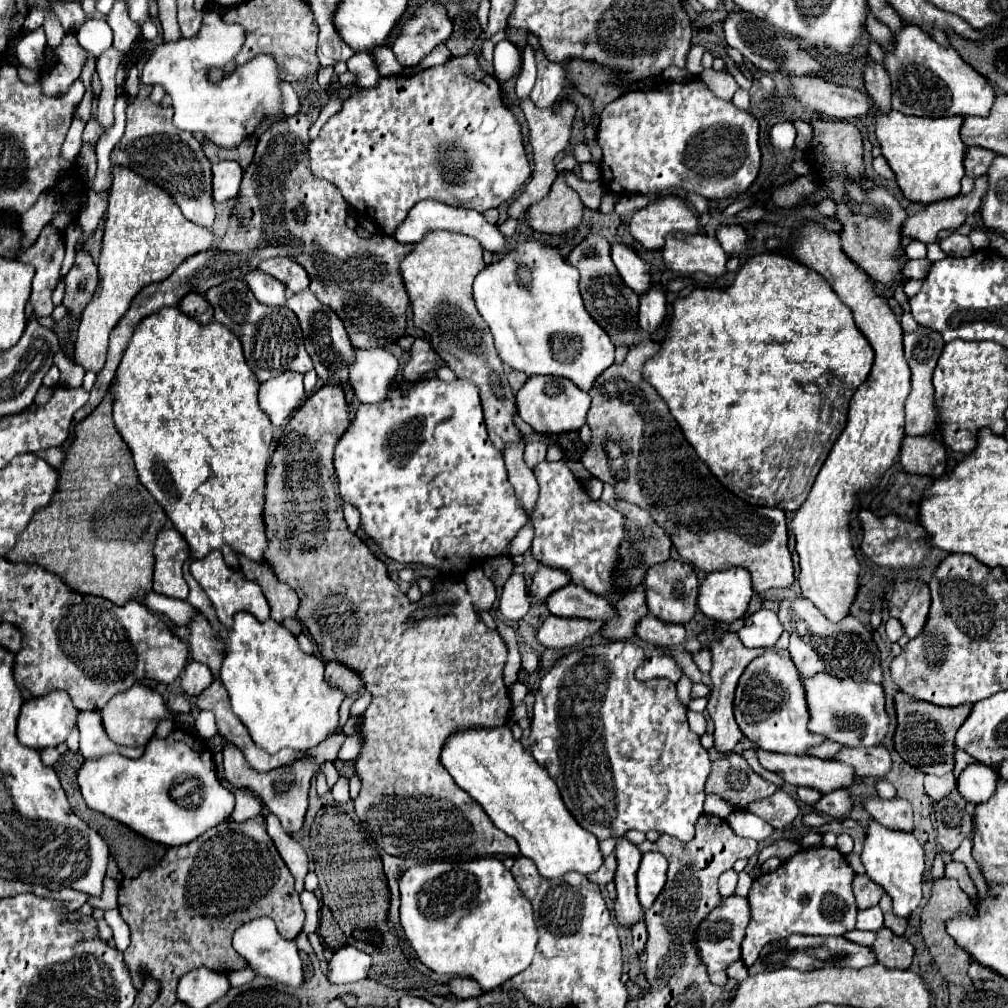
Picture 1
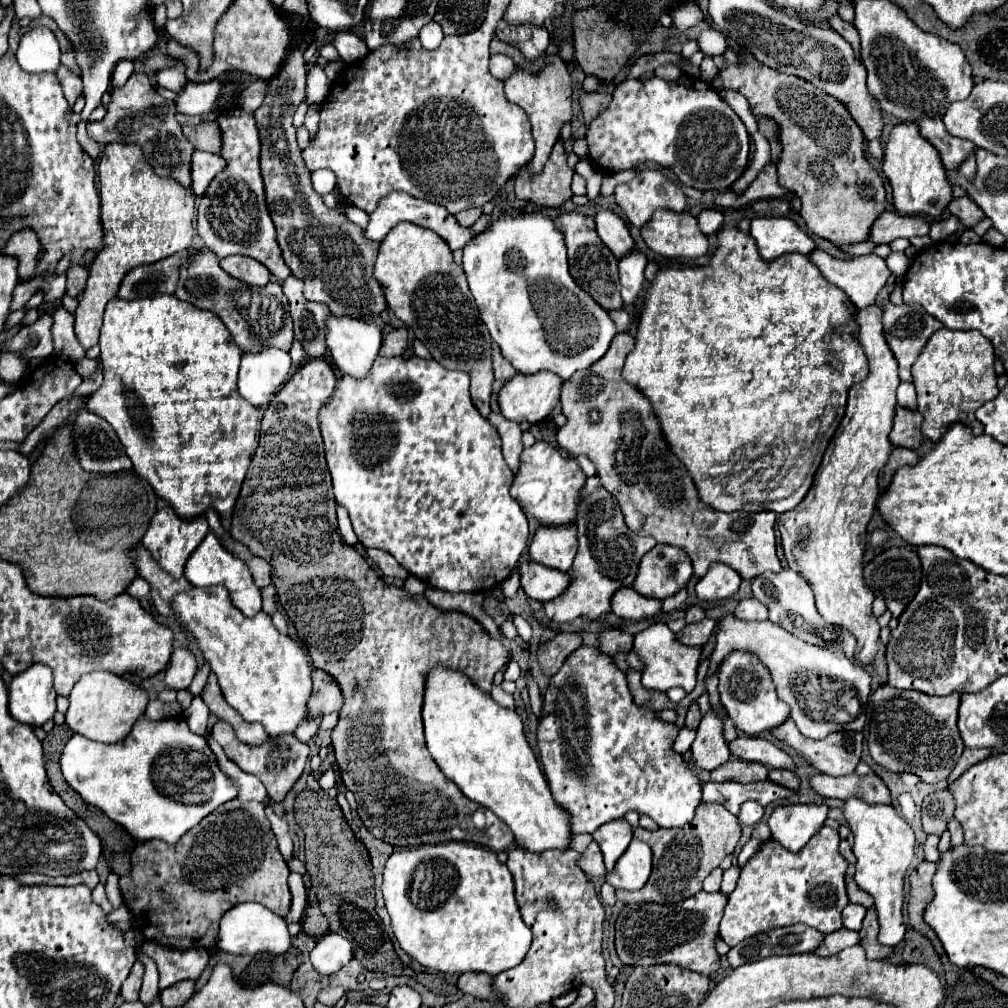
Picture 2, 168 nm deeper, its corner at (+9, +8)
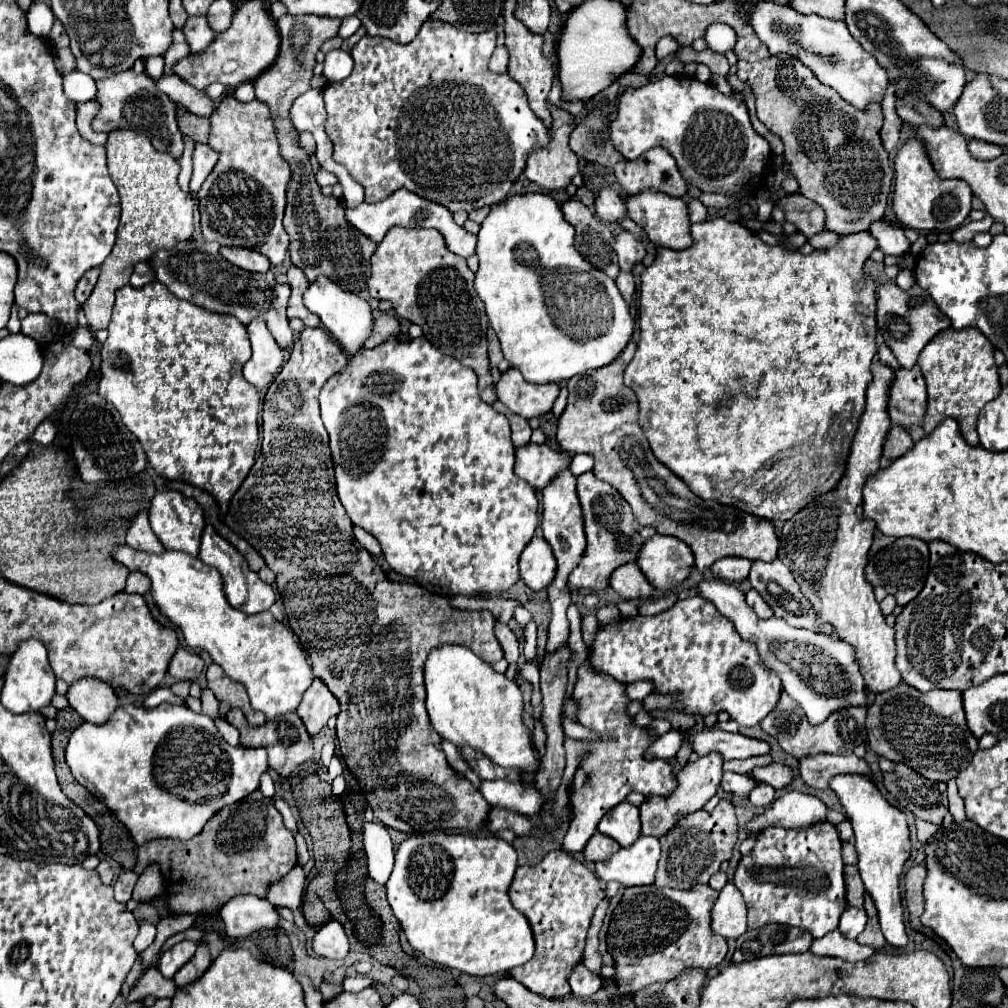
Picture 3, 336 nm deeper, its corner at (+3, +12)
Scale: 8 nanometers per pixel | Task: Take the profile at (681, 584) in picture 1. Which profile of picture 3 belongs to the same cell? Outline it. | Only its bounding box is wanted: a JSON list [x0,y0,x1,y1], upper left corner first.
[637,533,693,591]

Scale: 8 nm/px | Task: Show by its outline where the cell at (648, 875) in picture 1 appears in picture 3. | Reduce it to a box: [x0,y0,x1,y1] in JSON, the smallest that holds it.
[595,835,659,887]

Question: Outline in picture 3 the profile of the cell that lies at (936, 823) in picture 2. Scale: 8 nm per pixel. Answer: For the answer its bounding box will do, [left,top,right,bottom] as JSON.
[883,763,947,825]

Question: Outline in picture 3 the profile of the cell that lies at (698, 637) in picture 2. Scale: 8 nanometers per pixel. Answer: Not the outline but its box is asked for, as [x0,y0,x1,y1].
[589,597,781,727]

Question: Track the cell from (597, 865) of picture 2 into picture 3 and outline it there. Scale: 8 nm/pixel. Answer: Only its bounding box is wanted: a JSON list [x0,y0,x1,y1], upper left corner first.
[583,833,619,861]

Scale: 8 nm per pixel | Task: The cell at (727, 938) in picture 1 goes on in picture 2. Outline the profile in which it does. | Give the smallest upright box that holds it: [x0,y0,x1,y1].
[615,891,727,975]

